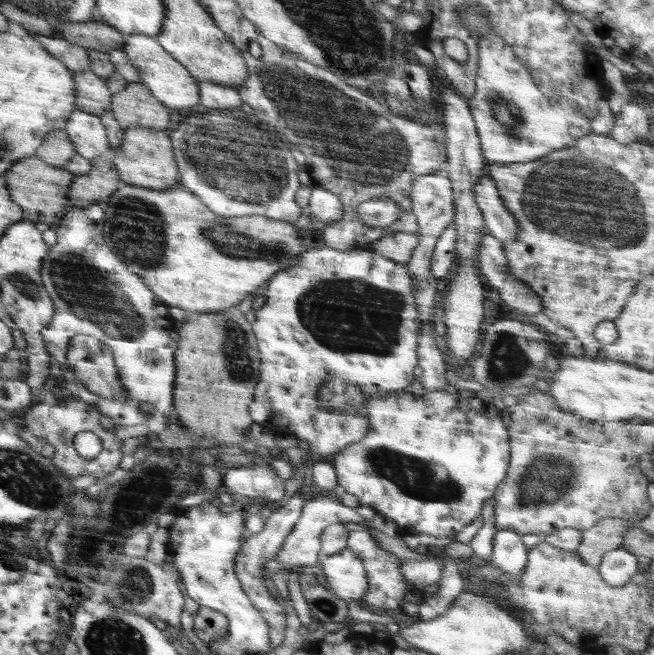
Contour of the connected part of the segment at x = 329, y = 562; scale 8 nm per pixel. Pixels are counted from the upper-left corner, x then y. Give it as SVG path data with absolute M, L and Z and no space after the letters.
M346 548L338 554L321 557L320 561L328 592L345 604L362 600L368 589L368 576L364 562L352 550Z

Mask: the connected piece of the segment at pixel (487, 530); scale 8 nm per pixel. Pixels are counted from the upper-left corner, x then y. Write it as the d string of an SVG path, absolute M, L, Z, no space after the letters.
M488 498L488 500L484 502L481 512L484 524L474 536L474 539L468 542L470 548L473 550L473 559L477 561L489 562L492 556L494 538L498 532L496 525L494 525L494 502L493 498Z

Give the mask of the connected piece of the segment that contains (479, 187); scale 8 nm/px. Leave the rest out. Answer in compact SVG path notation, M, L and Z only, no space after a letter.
M486 171L472 191L490 234L501 243L514 240L518 234L518 221L504 207L502 198L498 195L498 187Z

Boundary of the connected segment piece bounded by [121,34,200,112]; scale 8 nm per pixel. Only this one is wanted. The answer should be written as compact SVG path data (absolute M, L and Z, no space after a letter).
M129 35L126 44L122 46L131 64L138 69L140 83L144 83L155 99L158 99L167 107L177 110L190 110L200 108L200 87L198 81L190 75L188 69L179 64L164 48L157 42L155 37L148 35Z

